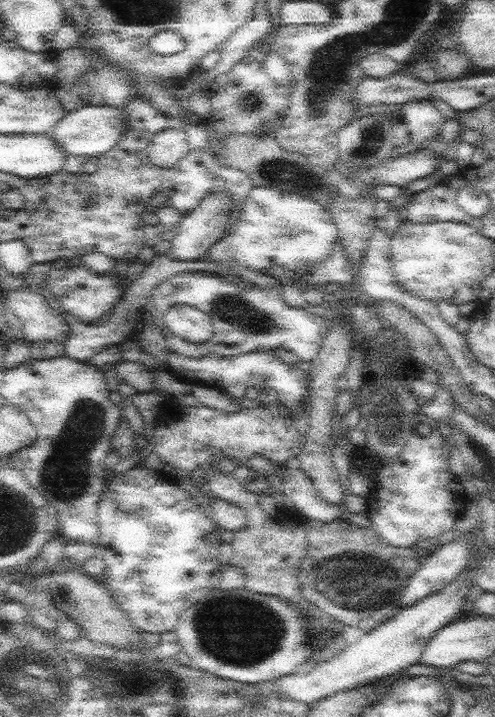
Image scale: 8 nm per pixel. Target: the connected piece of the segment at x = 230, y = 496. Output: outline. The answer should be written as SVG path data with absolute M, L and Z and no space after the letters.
M220 471L207 475L202 473L198 477L201 491L207 492L216 497L220 496L226 501L240 506L248 517L248 526L240 532L234 533L234 540L231 542L233 556L228 566L240 566L246 574L245 587L252 592L259 592L268 596L277 596L282 600L287 600L292 606L298 606L302 614L308 616L308 622L312 622L312 630L334 630L334 620L326 624L328 616L324 616L318 608L314 608L308 600L304 600L300 592L298 580L298 568L302 565L306 551L308 551L308 538L301 523L296 526L270 520L268 514L264 512L259 504L259 495L250 492L245 488L245 484L236 480L232 473L221 473Z

